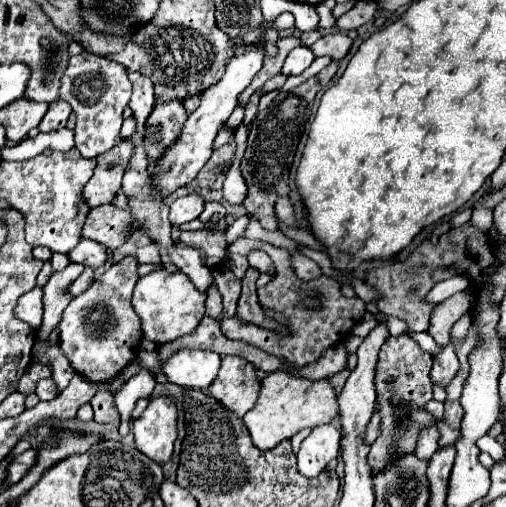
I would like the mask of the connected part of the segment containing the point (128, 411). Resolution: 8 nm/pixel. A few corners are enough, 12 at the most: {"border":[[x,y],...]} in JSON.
{"border":[[139,372],[115,393],[119,433],[130,432],[136,402],[150,398],[154,378]]}

